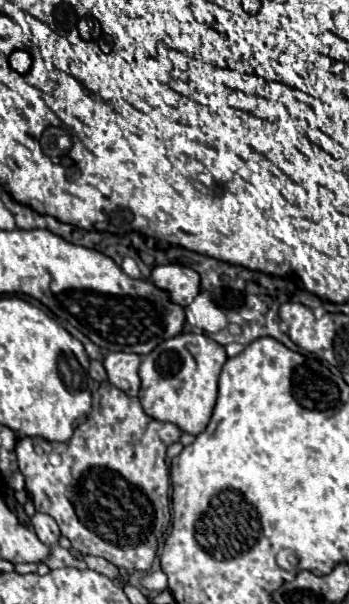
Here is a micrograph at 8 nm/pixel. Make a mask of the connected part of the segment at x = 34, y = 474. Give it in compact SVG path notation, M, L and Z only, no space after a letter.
M104 381L92 395L92 413L68 441L54 443L42 437L20 437L16 455L36 511L54 517L62 535L72 541L74 549L82 555L104 557L116 567L148 571L156 557L158 541L170 525L166 449L180 441L180 437L182 431L174 423L164 423L146 415L138 397L128 397L112 383Z

